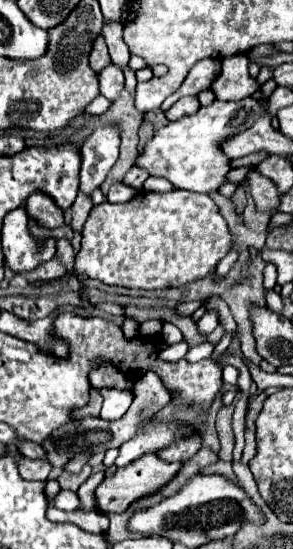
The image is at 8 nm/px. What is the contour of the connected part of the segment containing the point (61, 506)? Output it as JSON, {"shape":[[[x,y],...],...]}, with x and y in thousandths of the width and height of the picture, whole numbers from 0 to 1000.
{"shape":[[[205,893],[191,903],[164,911],[198,929],[259,929],[266,925],[266,903],[246,893]]]}

